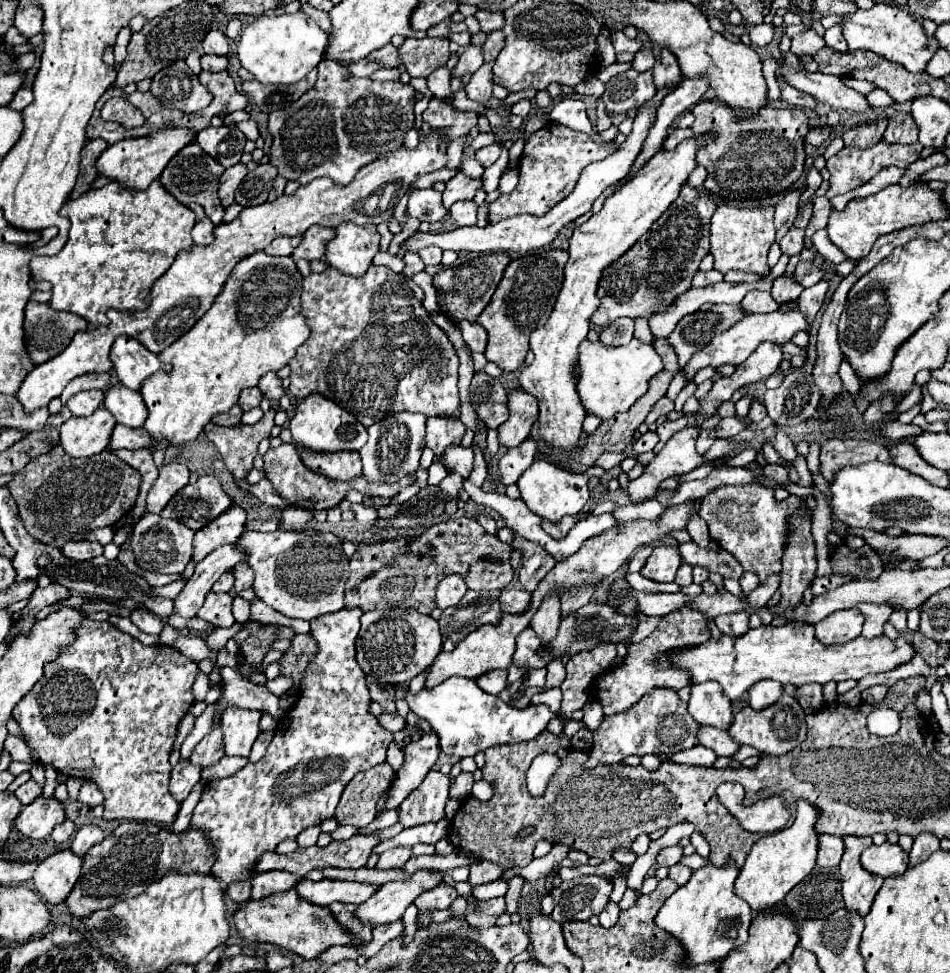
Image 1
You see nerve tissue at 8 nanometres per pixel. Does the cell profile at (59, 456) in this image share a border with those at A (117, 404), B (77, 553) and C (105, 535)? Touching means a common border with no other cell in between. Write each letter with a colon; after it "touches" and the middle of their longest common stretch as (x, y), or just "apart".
A: apart
B: touches (69, 541)
C: touches (95, 528)

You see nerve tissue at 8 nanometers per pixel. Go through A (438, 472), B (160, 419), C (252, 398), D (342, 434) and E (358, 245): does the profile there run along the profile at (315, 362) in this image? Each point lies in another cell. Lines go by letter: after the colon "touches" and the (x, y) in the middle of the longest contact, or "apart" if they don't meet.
A: apart
B: touches (305, 322)
C: apart
D: touches (337, 404)
E: touches (350, 274)

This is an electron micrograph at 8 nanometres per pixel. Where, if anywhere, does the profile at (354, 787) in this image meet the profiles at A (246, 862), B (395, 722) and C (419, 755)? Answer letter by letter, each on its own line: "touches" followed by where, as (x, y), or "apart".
A: touches (349, 782)
B: apart
C: touches (392, 780)

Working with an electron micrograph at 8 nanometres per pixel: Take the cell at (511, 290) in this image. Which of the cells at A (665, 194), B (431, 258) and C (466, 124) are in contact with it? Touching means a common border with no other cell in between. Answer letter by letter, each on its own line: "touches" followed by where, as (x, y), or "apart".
A: touches (554, 301)
B: apart
C: apart

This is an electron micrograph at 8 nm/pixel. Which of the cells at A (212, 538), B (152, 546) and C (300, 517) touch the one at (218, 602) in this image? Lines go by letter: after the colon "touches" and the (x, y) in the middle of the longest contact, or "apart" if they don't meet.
A: apart
B: apart
C: apart

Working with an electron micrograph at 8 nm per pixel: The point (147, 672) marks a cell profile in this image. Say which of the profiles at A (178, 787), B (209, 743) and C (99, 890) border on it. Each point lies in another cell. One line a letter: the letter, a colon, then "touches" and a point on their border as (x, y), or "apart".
A: touches (169, 789)
B: apart
C: touches (150, 821)

